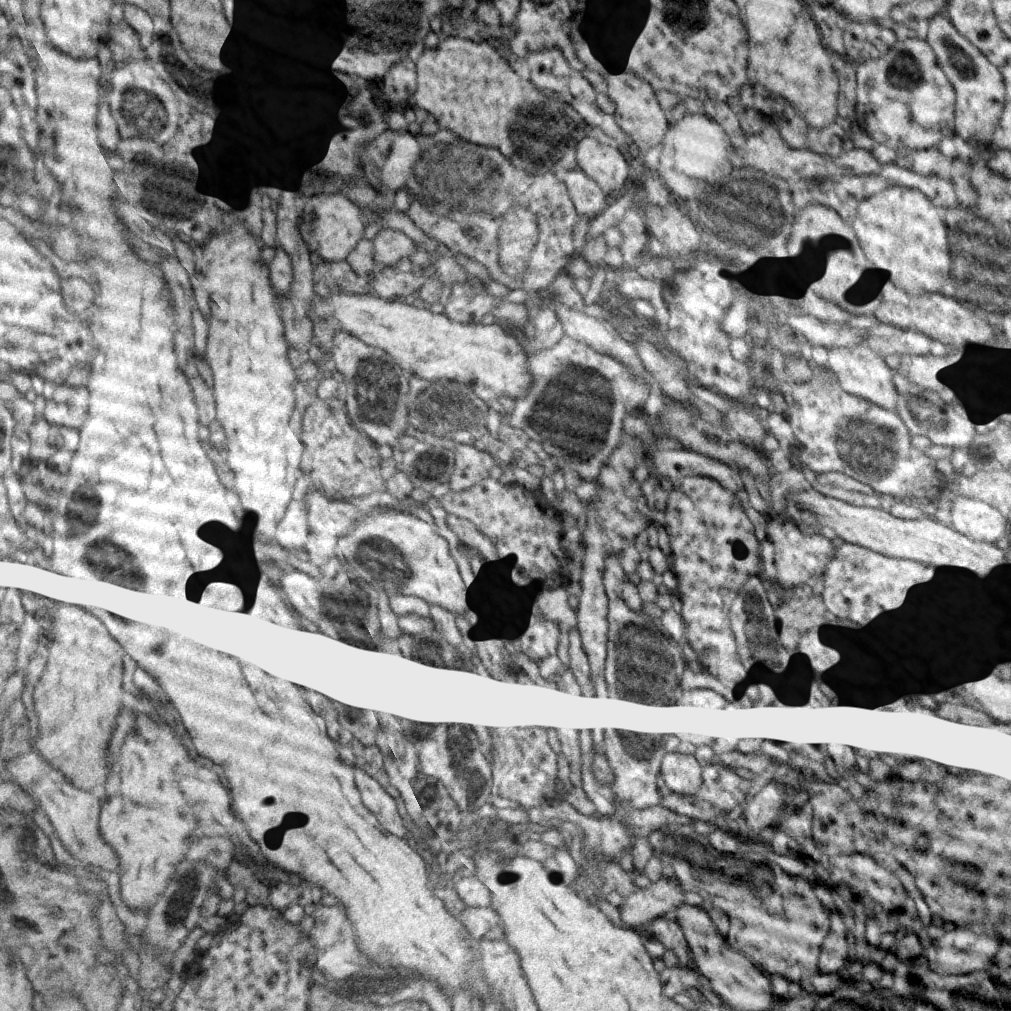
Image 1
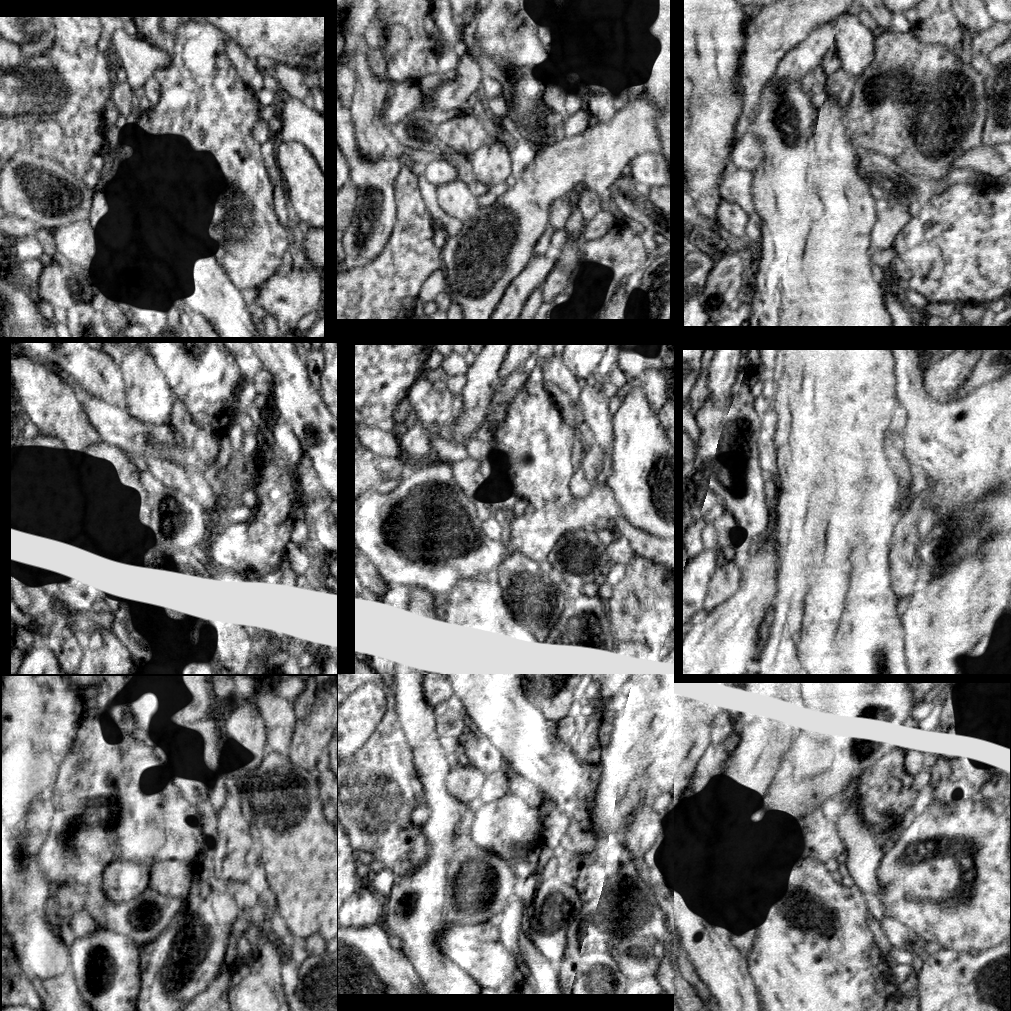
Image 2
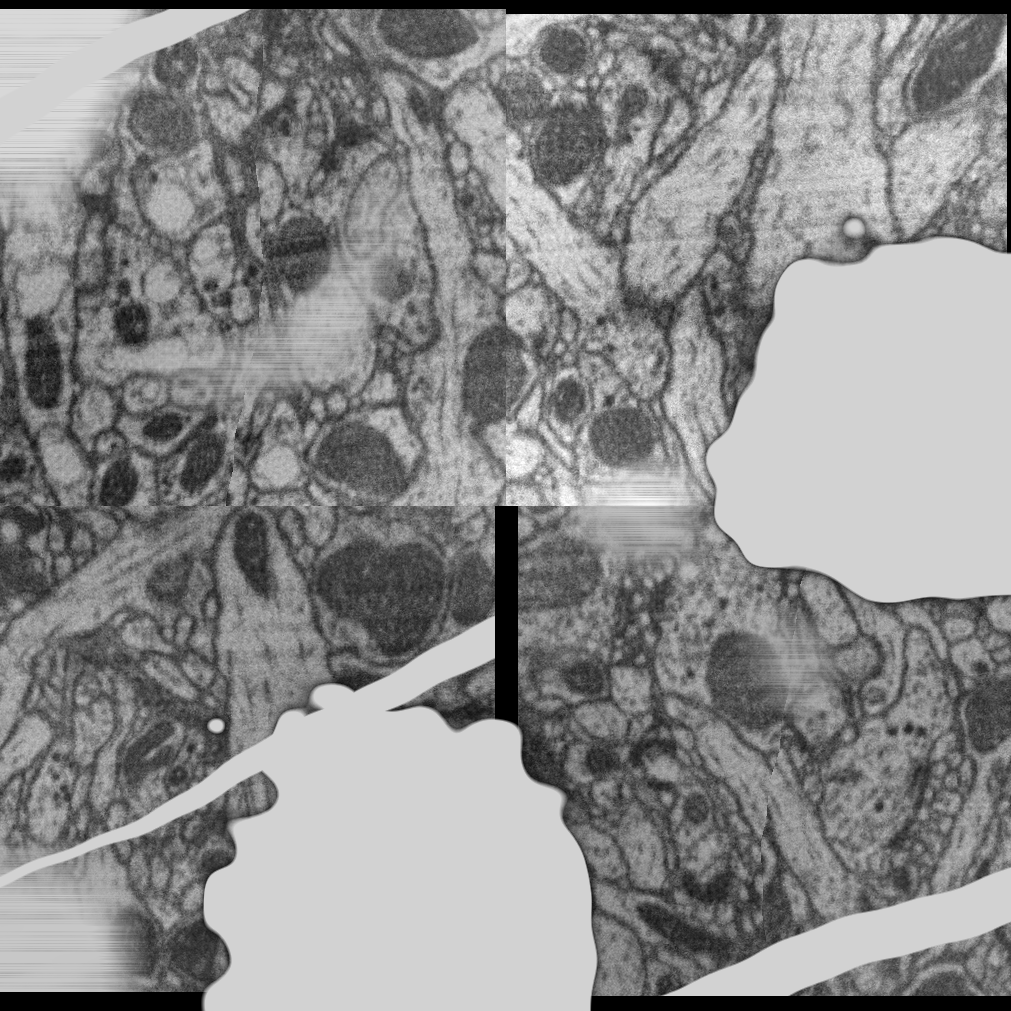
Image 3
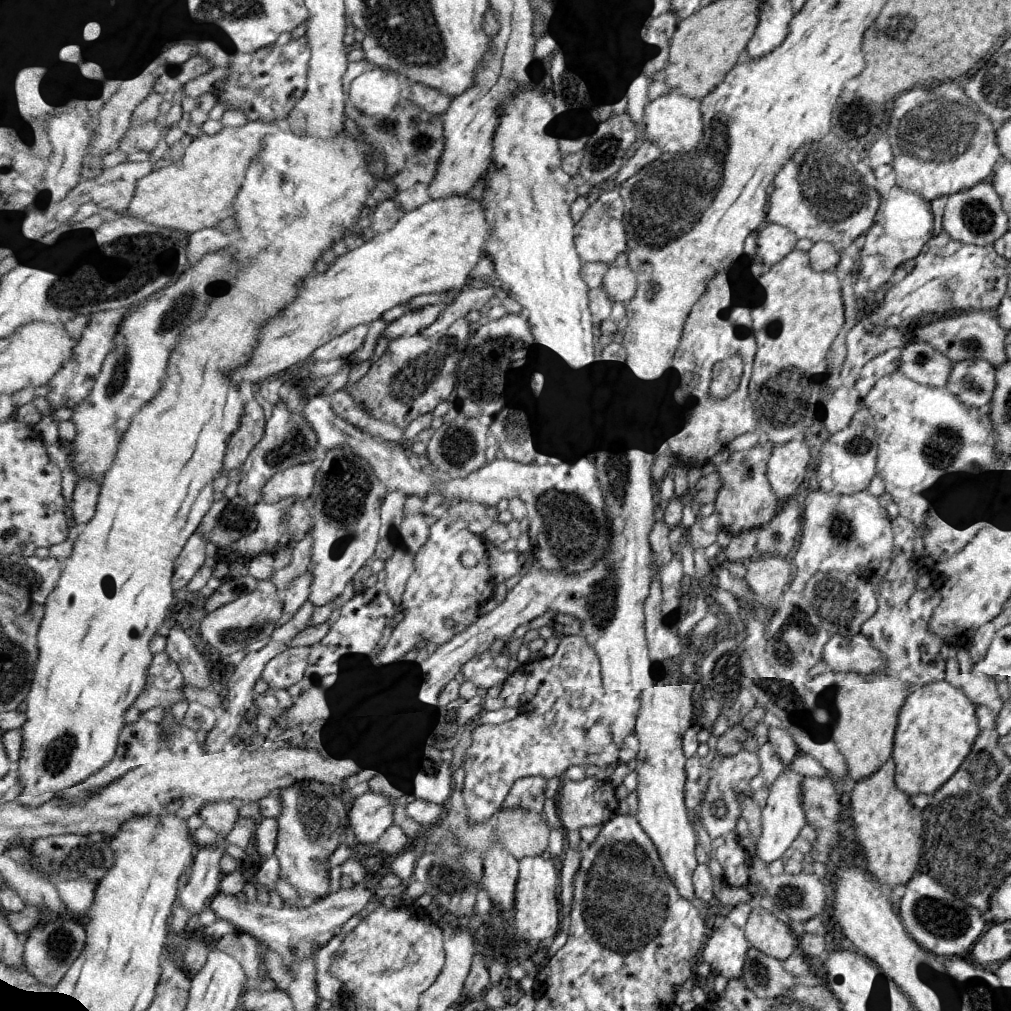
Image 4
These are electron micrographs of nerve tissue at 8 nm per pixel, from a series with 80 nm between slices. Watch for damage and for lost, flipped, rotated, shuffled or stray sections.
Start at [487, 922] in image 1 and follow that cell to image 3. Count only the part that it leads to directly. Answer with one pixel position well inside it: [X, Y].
[1001, 712]

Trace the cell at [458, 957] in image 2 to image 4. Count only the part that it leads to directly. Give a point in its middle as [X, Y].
[674, 121]

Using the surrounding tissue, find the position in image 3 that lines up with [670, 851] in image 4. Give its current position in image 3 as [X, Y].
[723, 746]

